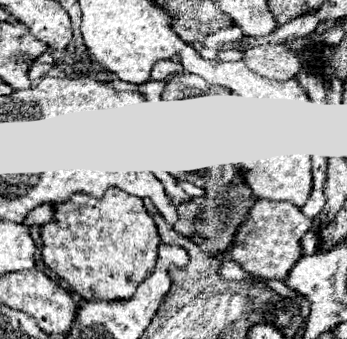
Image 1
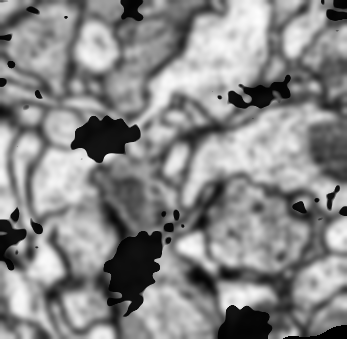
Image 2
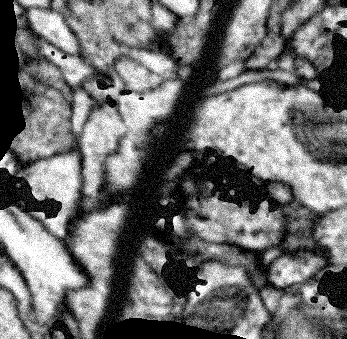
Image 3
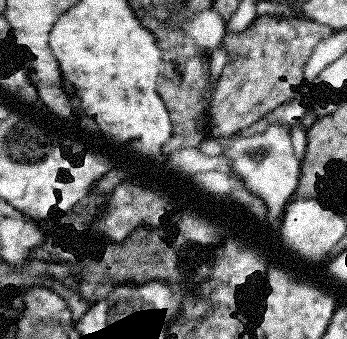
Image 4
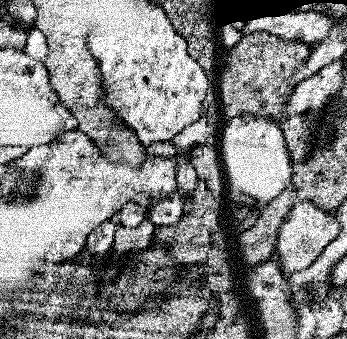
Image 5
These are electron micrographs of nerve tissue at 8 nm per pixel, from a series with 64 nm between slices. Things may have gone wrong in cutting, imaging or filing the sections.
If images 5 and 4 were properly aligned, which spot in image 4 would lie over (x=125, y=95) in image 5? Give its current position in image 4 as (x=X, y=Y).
(x=92, y=90)

